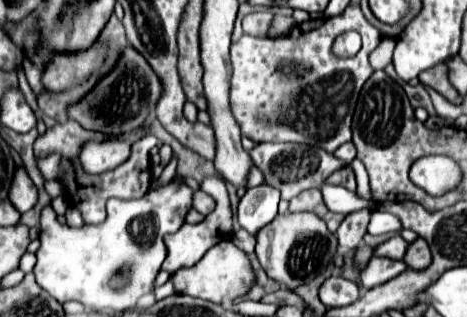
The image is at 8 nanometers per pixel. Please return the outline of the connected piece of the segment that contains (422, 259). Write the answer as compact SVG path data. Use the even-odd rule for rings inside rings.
M417 239L415 243L411 243L411 245L409 245L409 251L407 251L407 255L405 255L403 261L405 261L411 269L415 269L415 271L427 269L429 263L433 261L427 241L425 241L425 239Z

